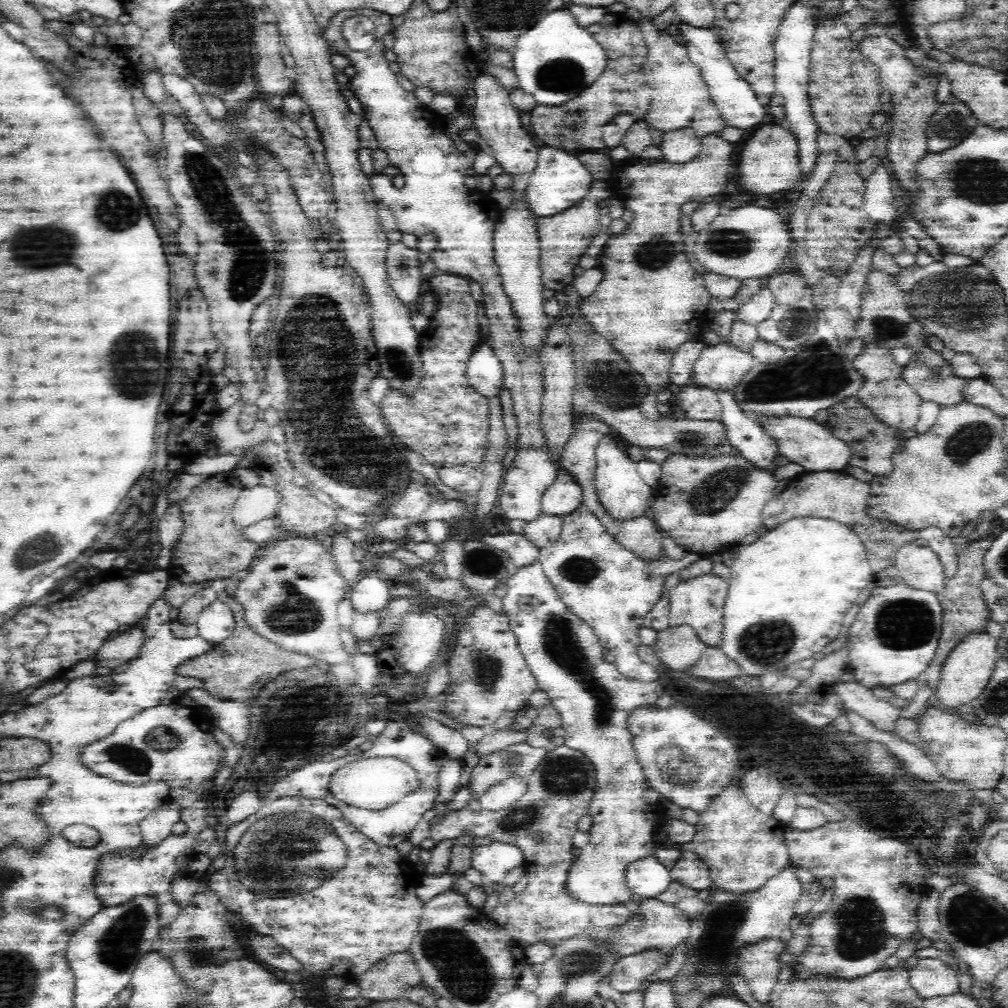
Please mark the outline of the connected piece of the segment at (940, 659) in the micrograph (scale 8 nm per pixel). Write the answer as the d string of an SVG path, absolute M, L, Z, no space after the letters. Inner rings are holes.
M994 534L990 536L984 536L982 540L976 540L972 544L966 544L960 548L960 554L958 554L958 566L956 566L956 572L954 576L946 582L946 586L936 594L940 604L942 604L942 636L940 636L940 646L936 650L936 656L934 660L930 662L930 666L926 668L924 672L924 680L926 680L926 686L936 692L938 684L940 684L940 676L942 676L942 668L944 668L944 662L950 658L950 654L954 652L954 648L958 644L962 644L966 640L966 636L972 636L972 634L978 634L978 632L986 632L986 626L988 622L994 622L990 618L990 608L986 604L986 598L984 598L984 592L982 592L982 580L986 576L986 568L984 568L984 556L988 554L990 546L994 542Z

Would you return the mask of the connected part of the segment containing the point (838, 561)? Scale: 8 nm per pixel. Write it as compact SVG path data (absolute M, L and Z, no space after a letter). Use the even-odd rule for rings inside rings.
M792 518L790 522L784 522L780 524L778 528L770 530L768 534L764 534L760 540L756 540L754 544L748 544L748 546L742 546L740 550L736 550L734 554L734 564L732 564L732 576L728 580L730 584L730 590L728 590L728 598L726 598L726 608L724 608L724 638L722 638L722 644L720 648L724 650L724 654L734 660L738 664L738 668L742 670L742 674L748 674L746 678L760 678L762 674L770 672L770 674L776 674L776 672L784 672L784 670L792 670L800 664L800 660L806 660L806 658L812 658L816 652L820 652L826 644L830 644L834 638L838 638L840 630L844 628L842 626L842 620L844 620L844 614L846 610L858 600L858 594L868 590L868 584L870 582L876 582L876 576L870 568L870 560L868 560L868 552L866 548L862 546L862 540L852 532L848 530L848 526L840 524L840 522L834 522L834 520L824 520L824 518Z

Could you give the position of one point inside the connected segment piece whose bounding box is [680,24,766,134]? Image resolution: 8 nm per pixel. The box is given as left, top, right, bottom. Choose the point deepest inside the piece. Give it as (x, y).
(738, 105)

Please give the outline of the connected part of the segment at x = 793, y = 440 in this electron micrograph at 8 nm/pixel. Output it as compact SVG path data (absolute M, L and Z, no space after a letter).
M768 416L768 418L756 418L756 424L778 444L778 454L782 458L788 458L790 464L800 464L804 472L816 474L816 472L844 472L846 466L854 460L852 450L838 440L838 436L832 436L830 430L824 424L816 424L808 418L798 416Z

